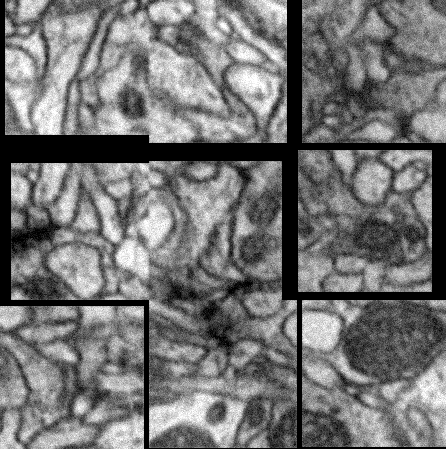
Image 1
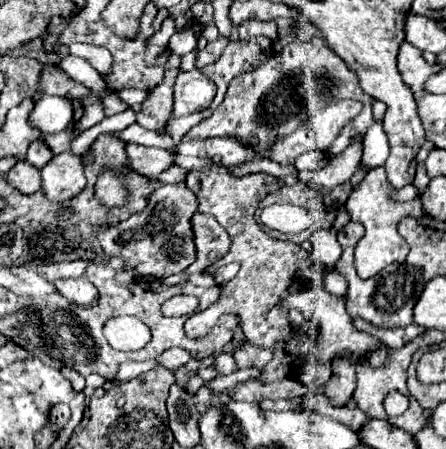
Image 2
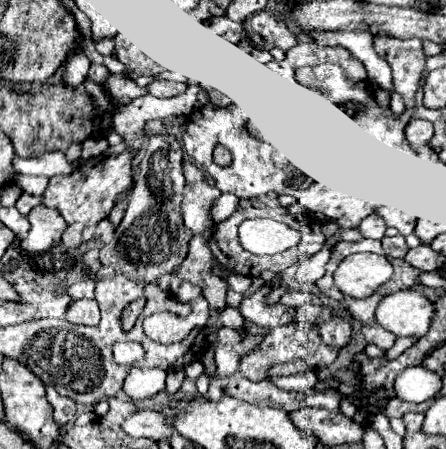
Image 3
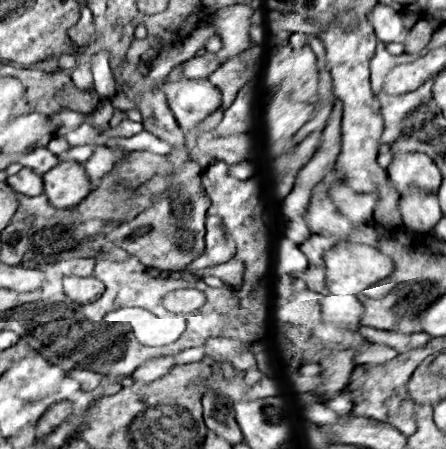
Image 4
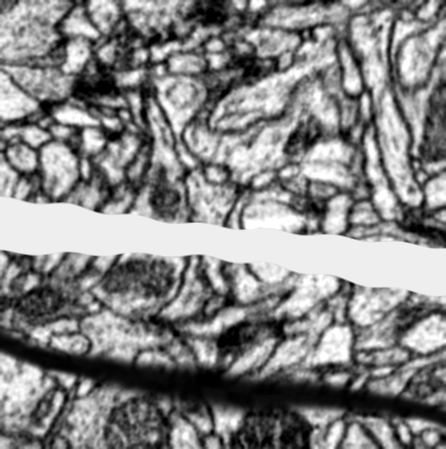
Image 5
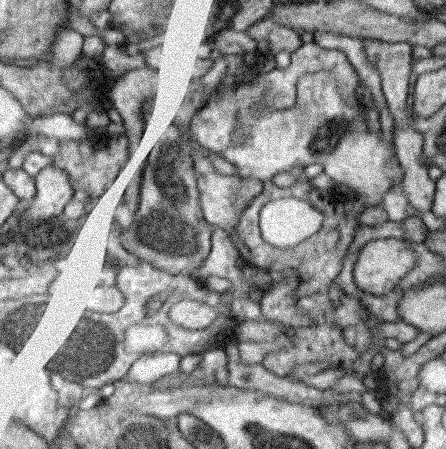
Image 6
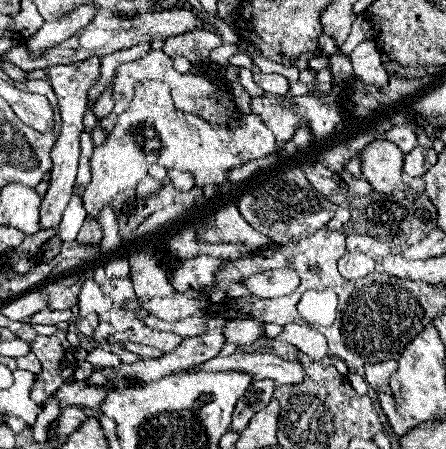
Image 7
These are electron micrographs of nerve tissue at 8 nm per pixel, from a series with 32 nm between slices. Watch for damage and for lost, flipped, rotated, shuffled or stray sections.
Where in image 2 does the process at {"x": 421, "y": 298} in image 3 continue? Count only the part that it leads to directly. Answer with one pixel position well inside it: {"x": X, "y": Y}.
{"x": 440, "y": 307}

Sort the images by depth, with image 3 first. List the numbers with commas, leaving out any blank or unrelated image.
3, 6, 7, 5, 1, 4, 2

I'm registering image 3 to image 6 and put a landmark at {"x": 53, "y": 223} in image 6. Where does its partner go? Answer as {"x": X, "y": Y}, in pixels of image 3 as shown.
{"x": 54, "y": 253}

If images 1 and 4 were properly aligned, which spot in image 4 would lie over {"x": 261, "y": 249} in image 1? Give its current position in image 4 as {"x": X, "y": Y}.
{"x": 175, "y": 238}

